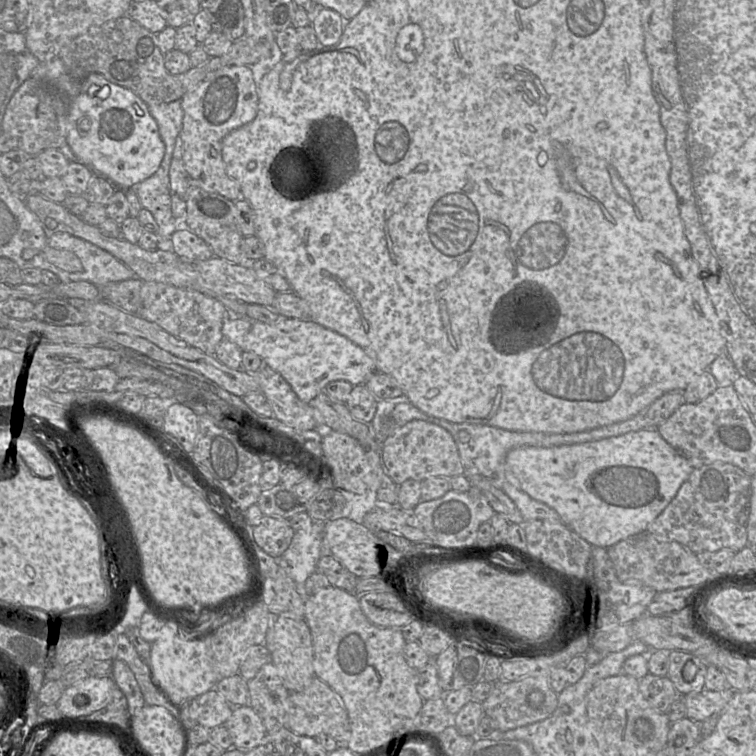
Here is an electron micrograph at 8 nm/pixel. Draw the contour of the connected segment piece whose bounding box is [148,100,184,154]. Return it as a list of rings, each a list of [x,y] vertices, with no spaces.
[[[181,100],[160,105],[148,105],[148,109],[157,122],[160,136],[165,144],[165,152],[173,154],[183,125],[184,113]]]

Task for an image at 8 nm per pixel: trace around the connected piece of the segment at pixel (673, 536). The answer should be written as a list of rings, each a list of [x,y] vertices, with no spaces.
[[[714,462],[695,468],[681,485],[667,507],[648,525],[646,532],[676,541],[694,553],[716,552],[731,548],[735,552],[748,546],[747,519],[751,496],[752,476],[739,467],[725,462]]]

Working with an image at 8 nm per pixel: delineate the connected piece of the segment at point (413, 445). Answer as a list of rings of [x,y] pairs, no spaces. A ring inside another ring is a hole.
[[[413,420],[381,444],[381,460],[386,475],[396,484],[407,480],[424,481],[430,477],[452,478],[464,474],[457,445],[452,435],[439,425]]]

